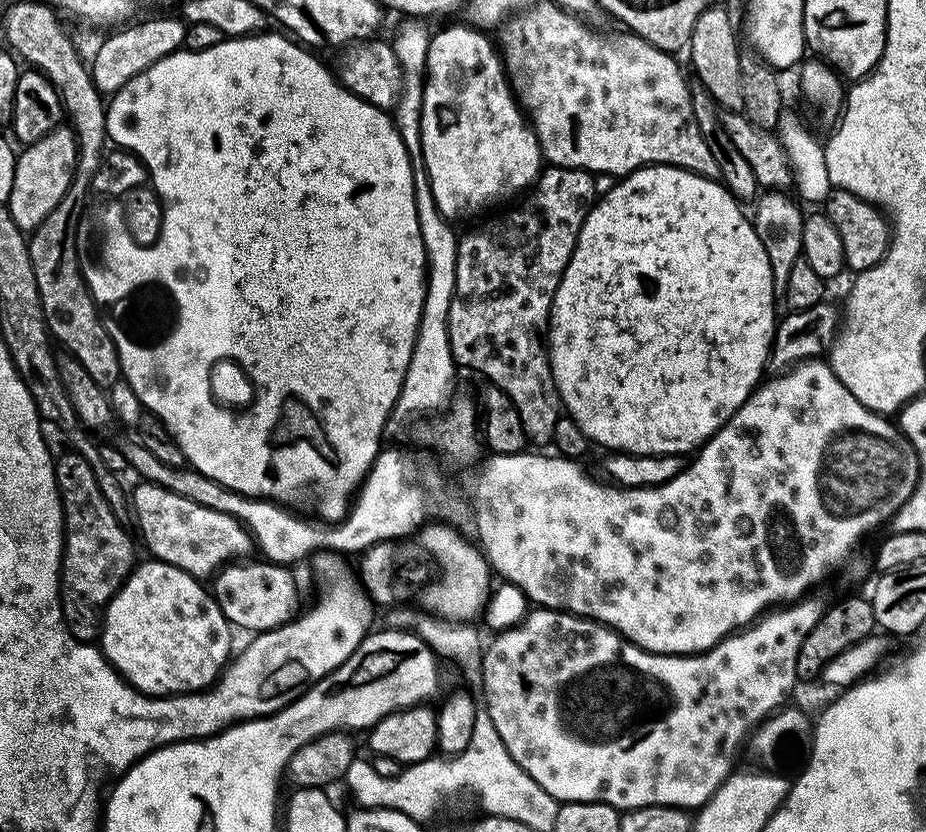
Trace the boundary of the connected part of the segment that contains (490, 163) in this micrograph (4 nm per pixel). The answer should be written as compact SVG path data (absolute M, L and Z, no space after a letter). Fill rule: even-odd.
M459 22L453 28L444 28L440 33L433 35L428 42L428 70L424 82L424 97L422 98L422 154L426 162L426 174L430 182L430 190L434 194L434 202L442 215L449 218L455 216L468 216L471 212L480 212L487 204L496 204L515 192L523 193L536 183L537 176L542 171L542 157L540 143L536 140L536 133L532 131L521 107L516 103L516 97L512 95L508 87L508 78L504 71L502 56L499 51L487 40L485 33L479 28Z

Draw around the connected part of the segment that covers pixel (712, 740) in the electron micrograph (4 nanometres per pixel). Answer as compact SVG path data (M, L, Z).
M801 598L787 606L782 607L780 616L772 616L772 620L768 620L768 624L760 624L760 628L756 628L756 632L748 632L748 636L740 636L740 640L728 640L728 644L724 644L724 648L716 648L716 652L712 652L712 656L707 656L705 652L699 654L665 654L662 652L648 652L645 648L639 648L636 644L631 644L629 640L619 636L617 632L613 632L611 628L604 624L598 624L595 620L588 620L585 616L573 616L571 612L557 612L555 608L533 607L531 611L525 615L519 624L512 628L506 628L495 633L496 636L483 649L484 655L484 690L482 700L488 704L512 704L516 700L516 720L512 720L506 724L506 743L510 750L510 758L514 758L514 762L518 762L518 766L522 766L522 770L526 770L526 774L530 774L530 778L534 778L534 782L538 782L538 786L542 786L542 790L546 790L546 794L550 794L558 802L567 802L569 804L595 804L597 802L608 804L611 808L617 810L631 810L634 808L645 808L646 806L654 806L655 804L671 804L674 808L683 808L685 810L696 810L708 803L708 799L716 793L716 789L728 779L733 771L732 759L736 756L736 751L740 748L740 739L749 735L750 729L754 728L765 716L772 715L785 703L784 700L788 696L788 691L795 684L798 684L796 674L796 663L798 662L798 646L802 646L802 642L806 638L806 634L810 634L810 630L814 630L814 626L818 626L818 618L822 618L826 604L825 601L808 600L812 598Z

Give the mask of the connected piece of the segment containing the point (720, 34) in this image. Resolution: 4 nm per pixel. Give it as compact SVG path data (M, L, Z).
M707 8L694 22L692 37L686 49L688 60L700 79L699 87L712 97L713 101L724 110L743 109L742 102L742 66L740 54L742 45L736 41L736 28L732 25L732 16L724 8Z

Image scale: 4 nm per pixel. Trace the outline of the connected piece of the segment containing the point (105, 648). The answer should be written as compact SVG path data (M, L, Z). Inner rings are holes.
M155 558L133 567L120 591L103 609L98 647L112 667L146 696L179 696L207 689L223 673L233 655L233 625L221 614L216 597L205 585L204 588L200 585L203 583L188 582L192 584L181 588L176 584L160 584L160 571L162 565Z

